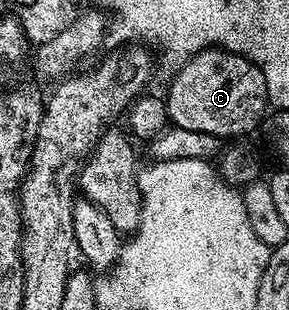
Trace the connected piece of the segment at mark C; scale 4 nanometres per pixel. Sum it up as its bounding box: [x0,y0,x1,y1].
[163,46,271,138]

